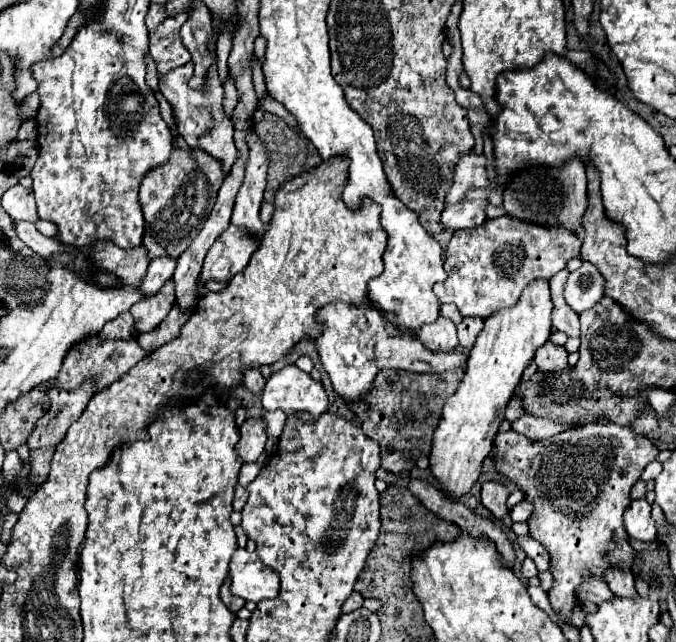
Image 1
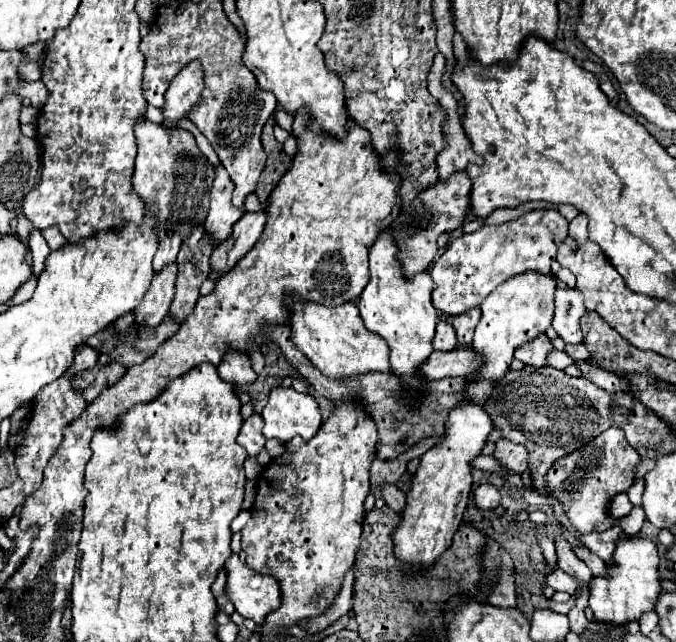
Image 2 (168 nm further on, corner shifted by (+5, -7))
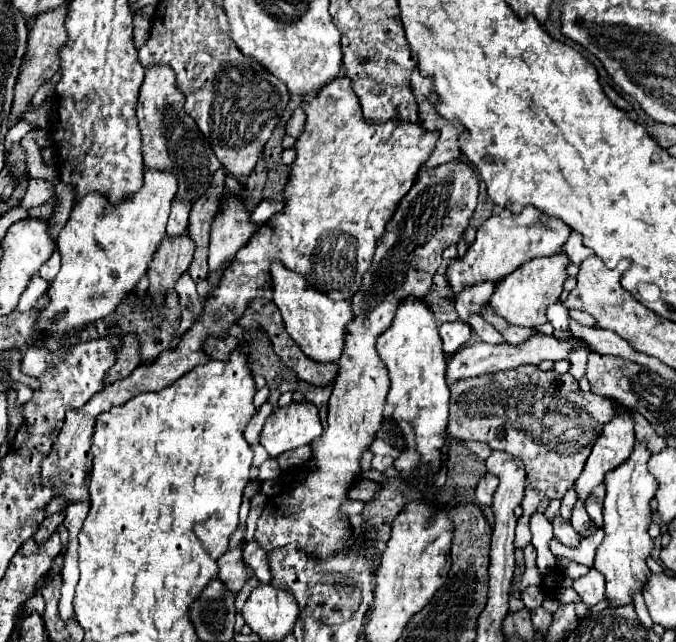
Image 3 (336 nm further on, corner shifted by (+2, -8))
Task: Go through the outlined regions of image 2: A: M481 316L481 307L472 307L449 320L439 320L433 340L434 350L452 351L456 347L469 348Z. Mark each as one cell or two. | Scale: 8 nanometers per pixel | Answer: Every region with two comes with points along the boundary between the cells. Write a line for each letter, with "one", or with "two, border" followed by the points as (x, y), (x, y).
A: two, border (450, 319), (455, 333), (459, 346)

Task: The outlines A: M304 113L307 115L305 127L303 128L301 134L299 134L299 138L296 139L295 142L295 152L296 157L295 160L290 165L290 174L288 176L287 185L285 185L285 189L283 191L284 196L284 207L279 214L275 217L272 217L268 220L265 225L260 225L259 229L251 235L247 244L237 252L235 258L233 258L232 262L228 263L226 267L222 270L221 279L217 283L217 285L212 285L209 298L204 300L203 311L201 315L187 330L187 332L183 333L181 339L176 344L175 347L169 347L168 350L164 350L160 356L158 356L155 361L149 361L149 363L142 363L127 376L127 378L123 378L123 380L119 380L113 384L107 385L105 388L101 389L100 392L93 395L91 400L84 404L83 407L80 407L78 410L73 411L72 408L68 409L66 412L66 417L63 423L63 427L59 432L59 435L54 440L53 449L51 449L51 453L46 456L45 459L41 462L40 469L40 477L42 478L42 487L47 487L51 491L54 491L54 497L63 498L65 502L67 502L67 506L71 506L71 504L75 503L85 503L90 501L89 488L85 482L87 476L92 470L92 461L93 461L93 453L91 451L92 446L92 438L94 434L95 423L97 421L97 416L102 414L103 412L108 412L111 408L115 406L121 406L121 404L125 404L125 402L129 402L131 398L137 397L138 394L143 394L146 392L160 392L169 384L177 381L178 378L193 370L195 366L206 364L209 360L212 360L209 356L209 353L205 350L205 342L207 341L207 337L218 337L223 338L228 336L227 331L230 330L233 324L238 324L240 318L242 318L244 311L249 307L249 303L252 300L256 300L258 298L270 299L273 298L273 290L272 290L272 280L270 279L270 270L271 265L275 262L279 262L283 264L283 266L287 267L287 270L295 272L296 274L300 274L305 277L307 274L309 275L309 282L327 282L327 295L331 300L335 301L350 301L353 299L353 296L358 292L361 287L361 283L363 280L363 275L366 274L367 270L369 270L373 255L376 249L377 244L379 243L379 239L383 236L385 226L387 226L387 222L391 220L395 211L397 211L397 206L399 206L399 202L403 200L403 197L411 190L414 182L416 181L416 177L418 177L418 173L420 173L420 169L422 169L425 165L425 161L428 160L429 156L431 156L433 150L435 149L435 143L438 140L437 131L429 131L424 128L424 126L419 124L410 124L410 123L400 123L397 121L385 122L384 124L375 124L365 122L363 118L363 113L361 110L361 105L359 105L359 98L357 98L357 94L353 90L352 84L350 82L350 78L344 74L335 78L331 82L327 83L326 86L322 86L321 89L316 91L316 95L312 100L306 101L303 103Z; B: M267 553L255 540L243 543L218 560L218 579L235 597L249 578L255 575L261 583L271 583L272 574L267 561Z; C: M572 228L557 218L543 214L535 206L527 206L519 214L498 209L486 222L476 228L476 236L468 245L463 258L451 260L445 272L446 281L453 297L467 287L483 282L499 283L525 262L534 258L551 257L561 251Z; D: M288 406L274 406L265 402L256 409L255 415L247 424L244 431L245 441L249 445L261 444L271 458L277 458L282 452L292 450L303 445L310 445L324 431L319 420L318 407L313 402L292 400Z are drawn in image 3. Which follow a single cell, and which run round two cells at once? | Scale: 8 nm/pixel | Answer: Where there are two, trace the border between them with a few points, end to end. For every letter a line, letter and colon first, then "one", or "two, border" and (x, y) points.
A: one
B: two, border (243, 545), (241, 547), (241, 559), (254, 574)
C: one
D: two, border (275, 406), (262, 425), (259, 434), (260, 442)

